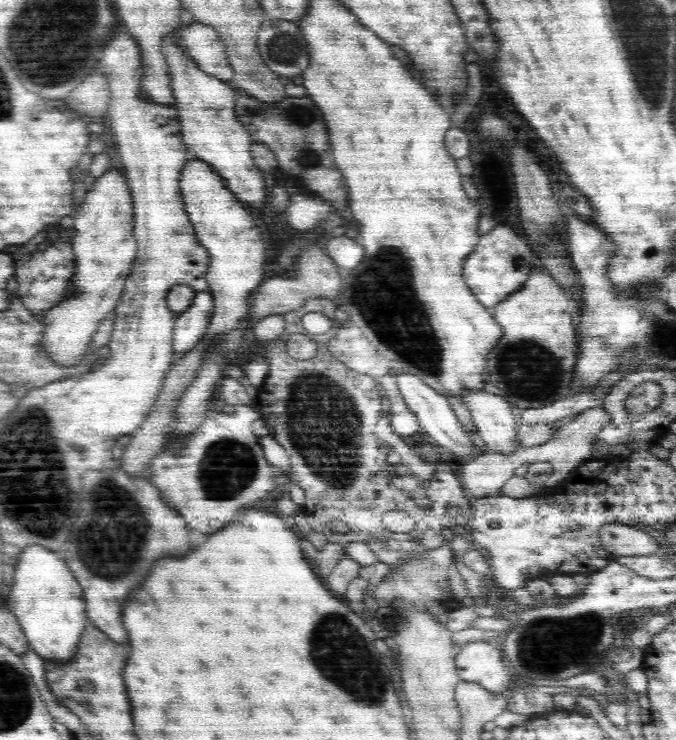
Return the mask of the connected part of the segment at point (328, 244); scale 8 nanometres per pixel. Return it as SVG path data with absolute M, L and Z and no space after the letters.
M333 236L325 239L324 248L327 255L339 266L342 272L356 268L364 258L363 245L353 238Z

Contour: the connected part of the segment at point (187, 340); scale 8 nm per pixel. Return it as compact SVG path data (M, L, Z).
M196 292L190 308L176 315L173 336L175 358L198 348L213 308L214 299L210 292Z

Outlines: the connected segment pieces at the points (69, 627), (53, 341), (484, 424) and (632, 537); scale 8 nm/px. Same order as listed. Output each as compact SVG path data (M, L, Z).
M30 546L14 567L14 584L8 598L8 608L19 621L28 646L32 646L47 664L66 664L74 660L81 636L90 625L82 587L72 575L60 553Z
M108 169L93 182L92 189L86 193L85 202L74 214L73 228L76 235L73 236L71 243L75 255L76 276L72 282L76 284L76 294L72 294L72 298L67 298L68 292L61 298L66 299L66 302L61 302L60 299L46 309L48 314L44 318L44 336L42 336L44 351L52 358L52 361L62 366L71 367L85 359L92 335L104 320L104 316L115 310L124 292L126 278L130 274L137 250L134 238L134 211L127 179L120 170Z
M472 392L466 401L469 405L475 430L484 439L488 450L502 454L519 451L517 444L517 412L496 394Z
M618 521L599 528L598 539L612 556L650 556L660 554L660 545L648 533Z

